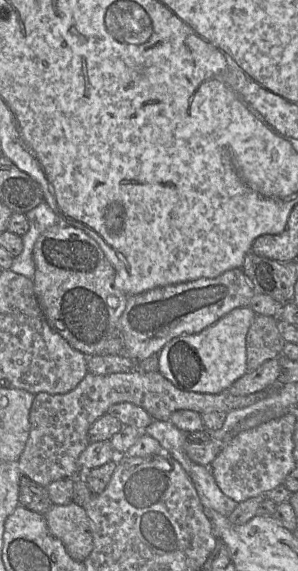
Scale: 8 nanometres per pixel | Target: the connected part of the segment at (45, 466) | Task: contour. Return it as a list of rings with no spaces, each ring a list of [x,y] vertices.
[[[133,370],[110,375],[95,375],[88,372],[81,382],[68,393],[53,395],[41,392],[34,396],[29,416],[29,437],[17,461],[19,470],[22,476],[28,477],[45,488],[59,479],[75,479],[78,477],[81,473],[78,458],[90,443],[88,439],[89,428],[108,411],[109,407],[118,403],[129,402],[143,408],[151,416],[153,421],[167,421],[171,414],[178,410],[191,410],[203,414],[212,411],[229,412],[234,409],[243,408],[264,398],[268,392],[269,390],[264,390],[244,396],[234,396],[229,392],[203,394],[178,389],[164,378],[159,371],[139,372]]]

